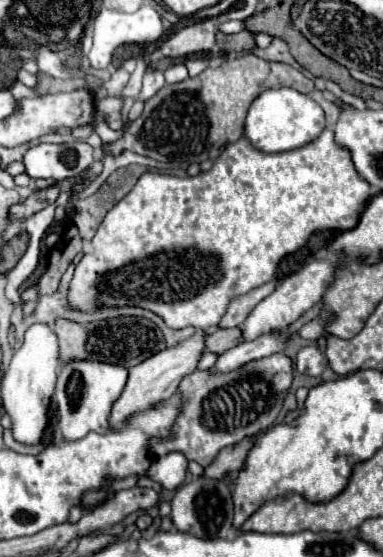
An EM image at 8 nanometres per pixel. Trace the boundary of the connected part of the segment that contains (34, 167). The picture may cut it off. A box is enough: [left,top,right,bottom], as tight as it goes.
[23,141,93,179]

